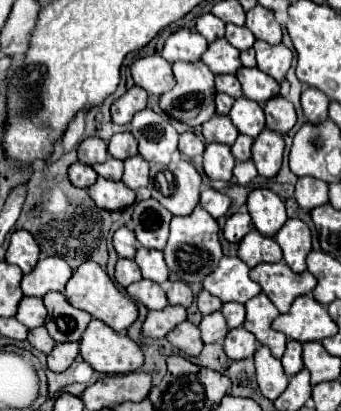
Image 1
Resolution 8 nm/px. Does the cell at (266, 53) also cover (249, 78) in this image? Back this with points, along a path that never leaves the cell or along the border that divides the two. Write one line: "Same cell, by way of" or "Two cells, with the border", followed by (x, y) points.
Two cells, with the border (256, 66), (261, 71), (263, 71), (263, 73), (270, 75), (271, 77), (273, 77), (273, 79), (275, 79), (275, 81), (280, 82)

